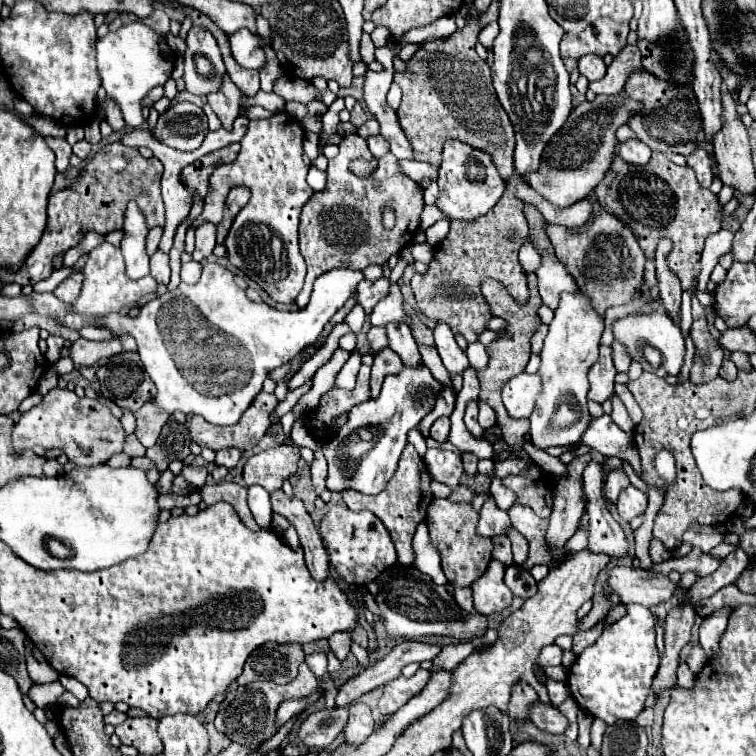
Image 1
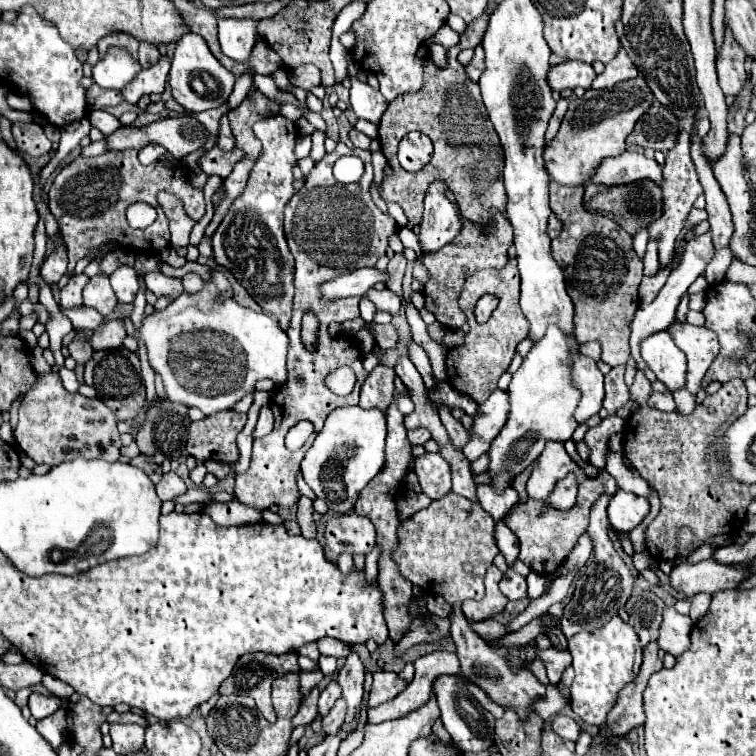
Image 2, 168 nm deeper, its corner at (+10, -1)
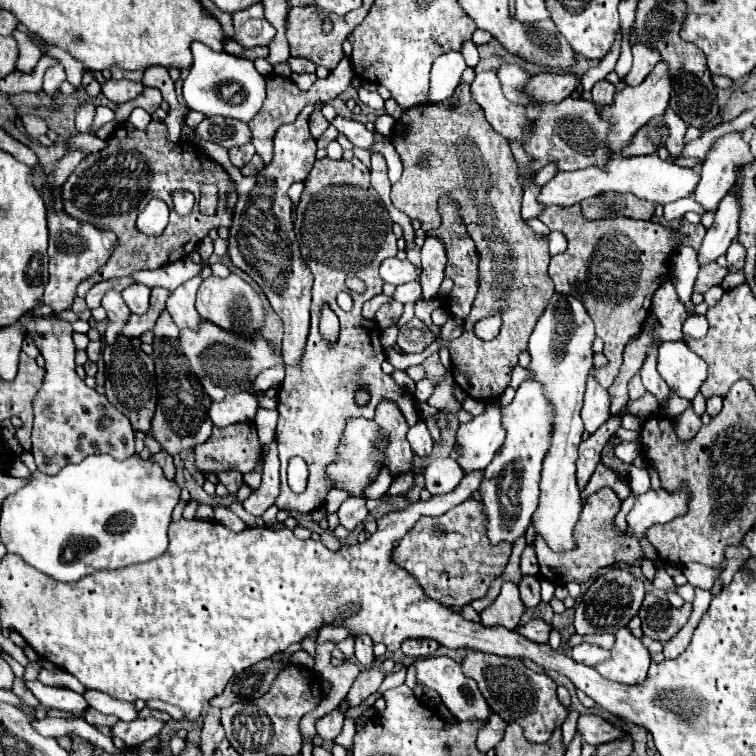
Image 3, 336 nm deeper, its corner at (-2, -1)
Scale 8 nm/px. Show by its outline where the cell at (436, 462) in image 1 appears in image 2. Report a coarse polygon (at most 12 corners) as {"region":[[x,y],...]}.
{"region":[[438,453],[420,455],[414,471],[422,493],[450,491],[450,467]]}

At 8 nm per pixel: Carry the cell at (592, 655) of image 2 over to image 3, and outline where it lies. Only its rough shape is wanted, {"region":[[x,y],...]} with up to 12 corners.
{"region":[[628,627],[616,631],[610,659],[594,669],[610,681],[646,679],[650,651]]}

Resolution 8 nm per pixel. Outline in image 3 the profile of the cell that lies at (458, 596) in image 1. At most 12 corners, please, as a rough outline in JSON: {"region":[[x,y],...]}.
{"region":[[468,649],[462,669],[490,709],[548,741],[568,711],[520,659]]}

